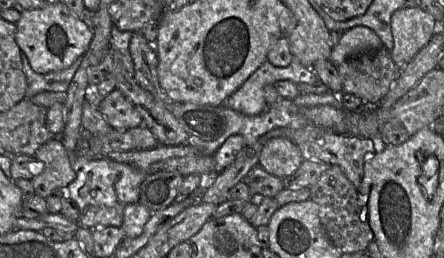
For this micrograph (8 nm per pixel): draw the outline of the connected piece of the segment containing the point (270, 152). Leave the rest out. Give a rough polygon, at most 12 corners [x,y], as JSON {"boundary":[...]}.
{"boundary":[[283,137],[268,140],[259,166],[281,179],[305,159]]}

